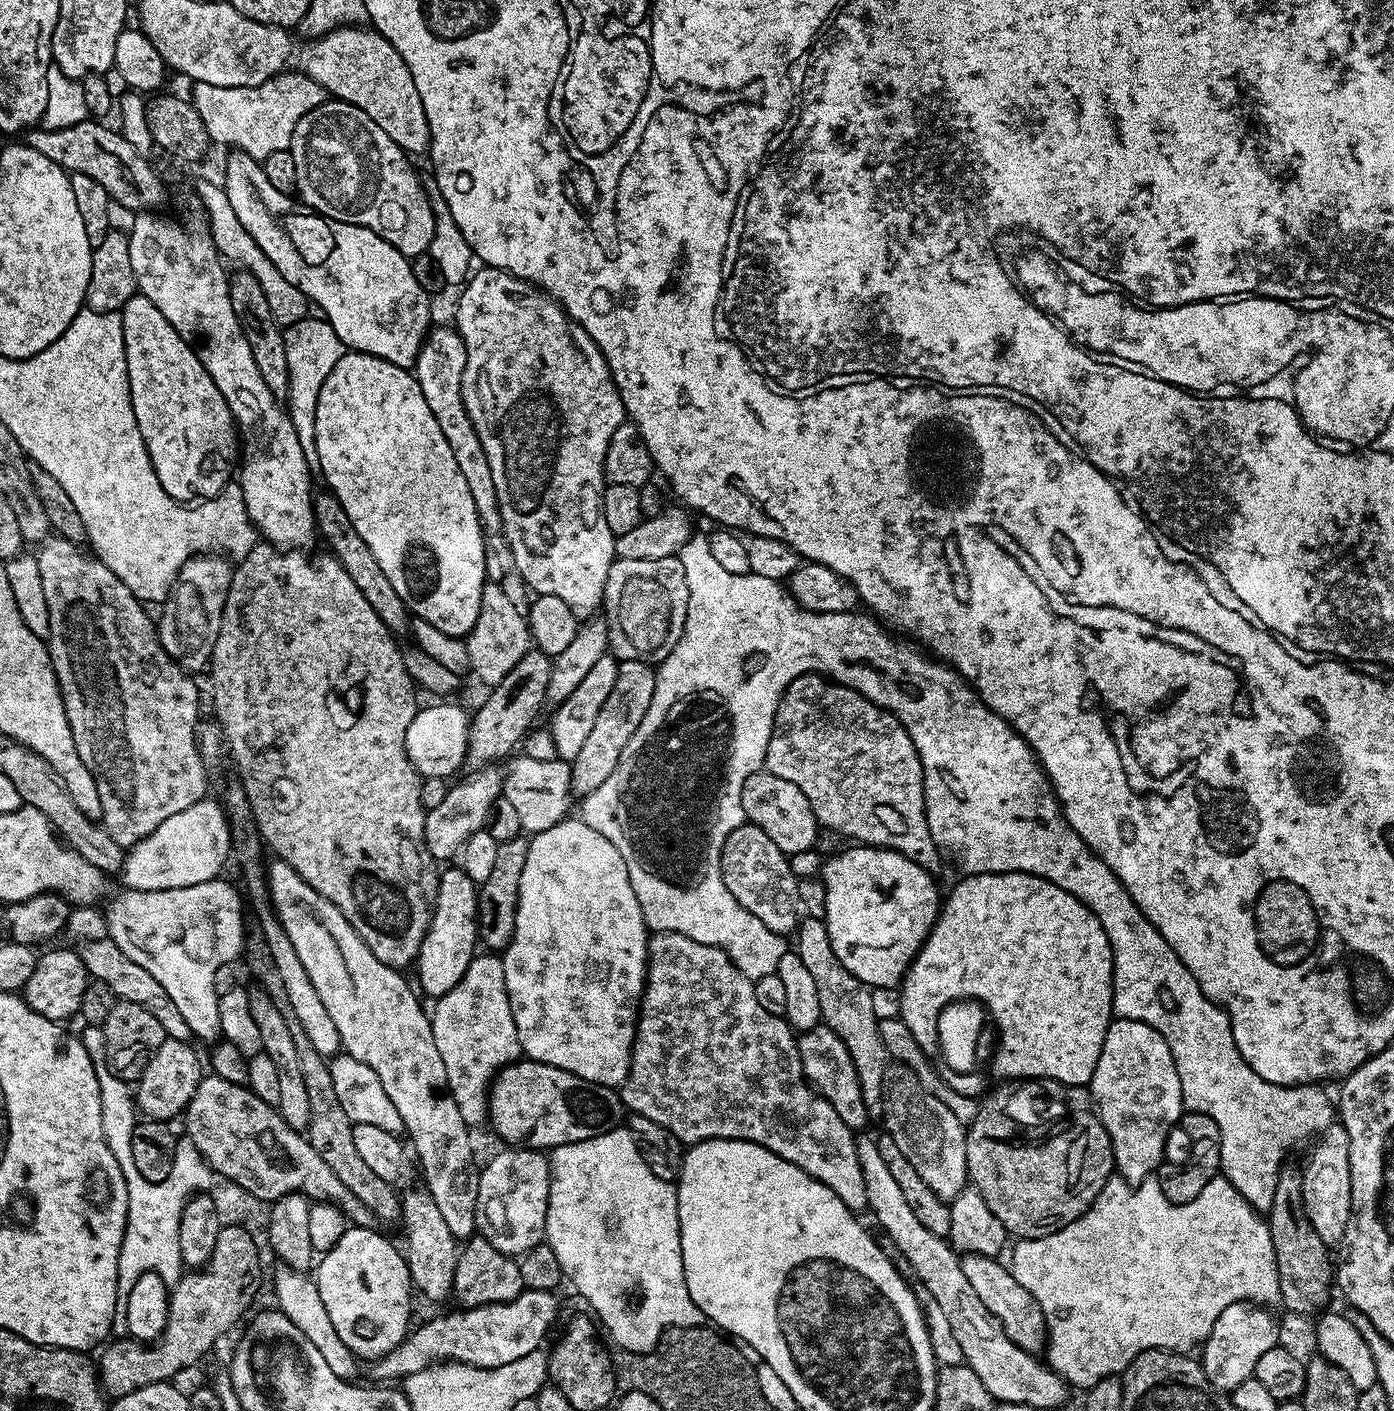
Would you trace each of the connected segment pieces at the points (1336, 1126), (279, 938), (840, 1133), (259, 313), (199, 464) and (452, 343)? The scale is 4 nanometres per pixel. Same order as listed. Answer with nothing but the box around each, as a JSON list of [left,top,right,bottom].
[[1303,1120,1352,1245],[224,782,342,1058],[618,932,870,1213],[228,270,293,401],[119,294,238,502],[414,326,504,537]]

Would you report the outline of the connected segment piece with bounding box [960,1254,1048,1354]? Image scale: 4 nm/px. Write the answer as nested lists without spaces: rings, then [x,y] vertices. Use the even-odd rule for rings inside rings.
[[[968,1254],[961,1259],[960,1265],[962,1274],[966,1274],[966,1278],[972,1283],[974,1291],[978,1293],[978,1298],[982,1298],[986,1310],[990,1310],[990,1314],[998,1318],[1002,1330],[1006,1330],[1010,1340],[1022,1346],[1022,1350],[1027,1352],[1043,1353],[1048,1342],[1048,1327],[1044,1321],[1042,1306],[1038,1306],[1034,1294],[1030,1294],[1030,1290],[1026,1290],[1022,1282],[1014,1279],[1011,1271],[1005,1265],[1003,1268],[1000,1262],[999,1259],[991,1256]]]

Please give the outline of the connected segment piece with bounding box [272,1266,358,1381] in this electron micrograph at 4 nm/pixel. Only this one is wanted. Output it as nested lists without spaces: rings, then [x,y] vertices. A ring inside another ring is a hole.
[[[280,1266],[277,1269],[272,1276],[272,1288],[276,1291],[275,1307],[283,1316],[290,1318],[290,1322],[294,1322],[294,1326],[298,1326],[298,1330],[302,1330],[306,1338],[310,1338],[310,1343],[318,1346],[326,1366],[330,1366],[330,1370],[334,1370],[338,1378],[351,1381],[356,1372],[358,1357],[350,1351],[346,1342],[342,1342],[342,1338],[338,1338],[338,1330],[334,1330],[330,1314],[326,1314],[326,1306],[322,1302],[322,1294],[318,1294],[315,1279],[311,1275],[296,1271],[295,1268]]]

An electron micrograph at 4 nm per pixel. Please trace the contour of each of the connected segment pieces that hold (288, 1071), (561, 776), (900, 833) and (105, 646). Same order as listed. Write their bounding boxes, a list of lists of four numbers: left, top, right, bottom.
[[247,986,310,1133],[503,754,574,834],[763,674,942,874],[35,534,208,850]]

